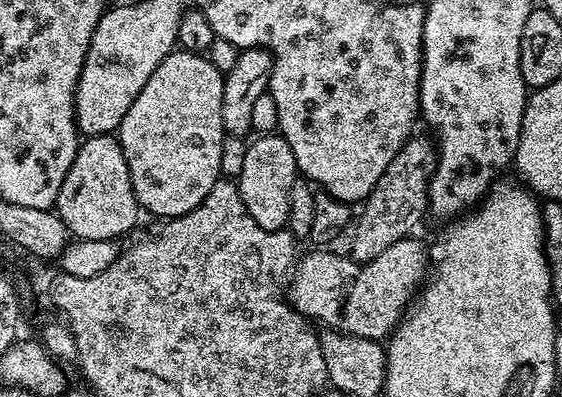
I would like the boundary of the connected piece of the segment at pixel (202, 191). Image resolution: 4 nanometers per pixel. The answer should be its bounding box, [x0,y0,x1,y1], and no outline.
[119,49,225,219]

